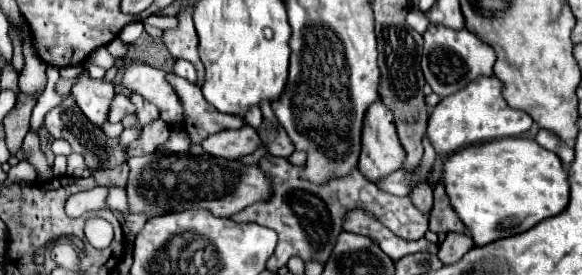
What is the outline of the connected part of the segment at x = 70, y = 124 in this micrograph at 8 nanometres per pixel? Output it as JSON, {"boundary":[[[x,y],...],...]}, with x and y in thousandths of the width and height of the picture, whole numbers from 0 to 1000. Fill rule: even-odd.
{"boundary":[[[110,353],[110,367],[79,418],[76,455],[93,505],[113,505],[124,527],[124,549],[144,571],[148,607],[155,622],[179,622],[189,607],[203,607],[220,578],[220,549],[216,549],[220,535],[210,527],[206,505],[186,505],[172,462],[162,462],[162,447],[155,447],[148,418],[141,418],[137,389],[127,375],[124,353]]]}

